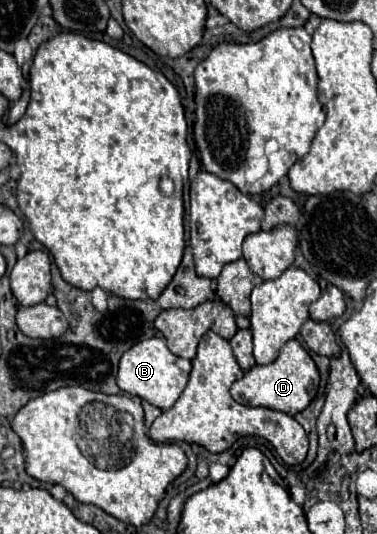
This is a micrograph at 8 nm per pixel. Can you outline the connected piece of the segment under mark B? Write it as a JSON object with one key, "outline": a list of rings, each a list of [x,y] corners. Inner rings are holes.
{"outline":[[[151,337],[147,341],[135,343],[131,349],[123,353],[117,373],[117,385],[125,393],[137,395],[139,399],[149,401],[159,409],[171,409],[189,381],[189,371],[191,371],[189,359],[173,355],[163,337]]]}

